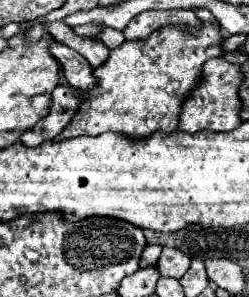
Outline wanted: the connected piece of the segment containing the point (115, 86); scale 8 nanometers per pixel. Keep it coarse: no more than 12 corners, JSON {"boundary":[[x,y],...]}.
{"boundary":[[221,28],[123,42],[55,142],[175,132]]}

